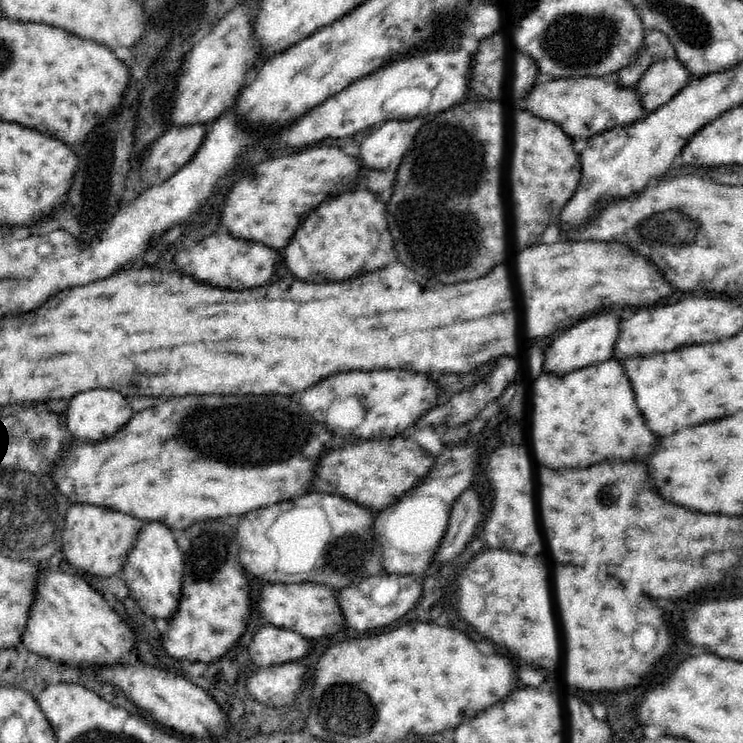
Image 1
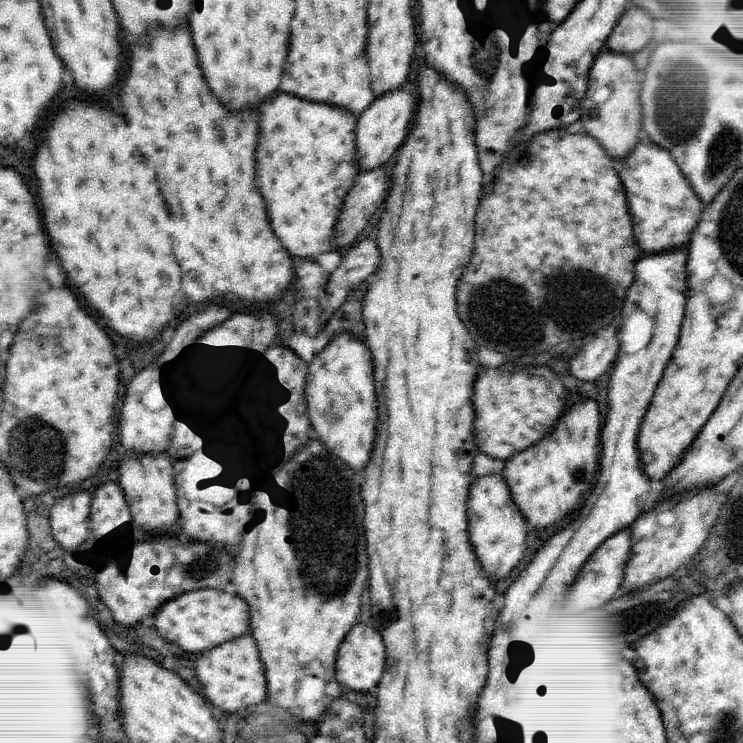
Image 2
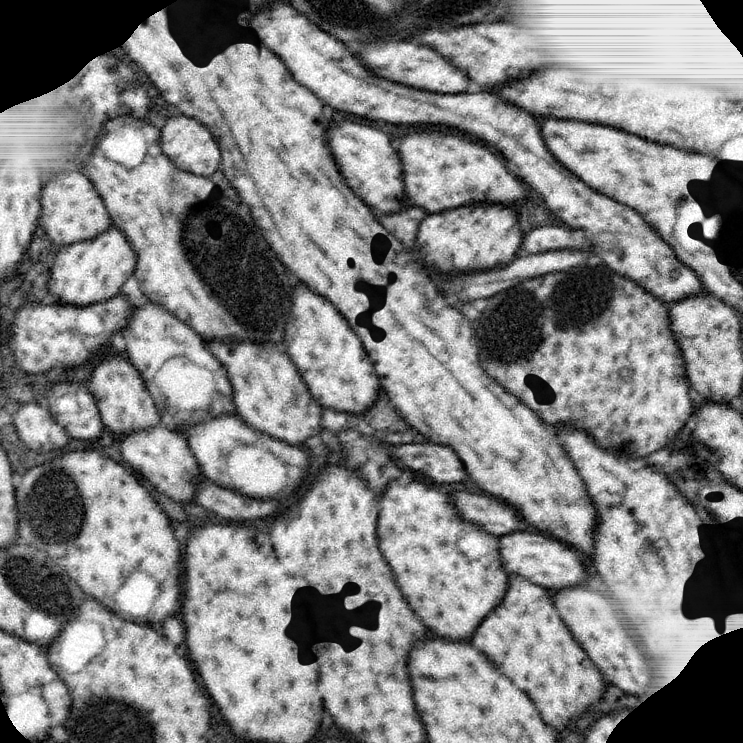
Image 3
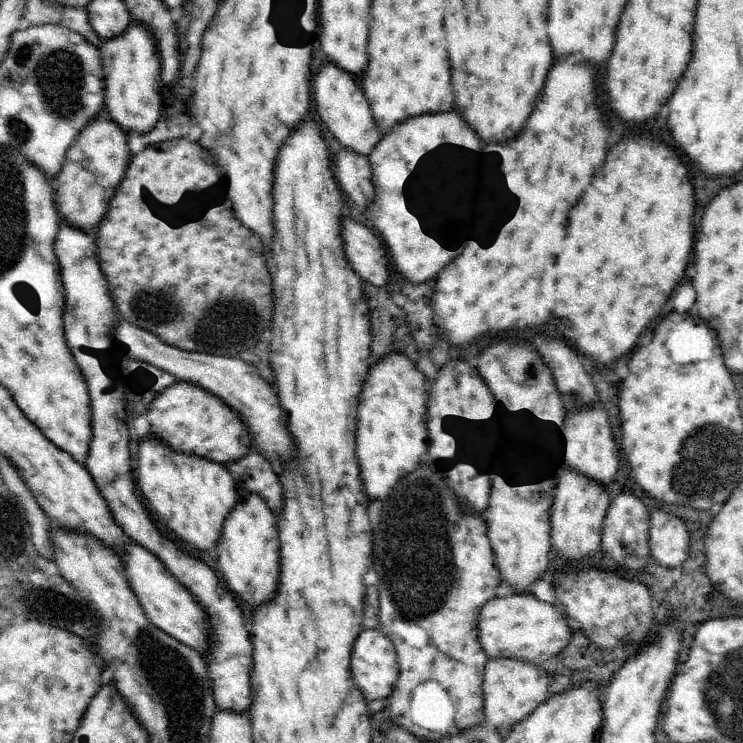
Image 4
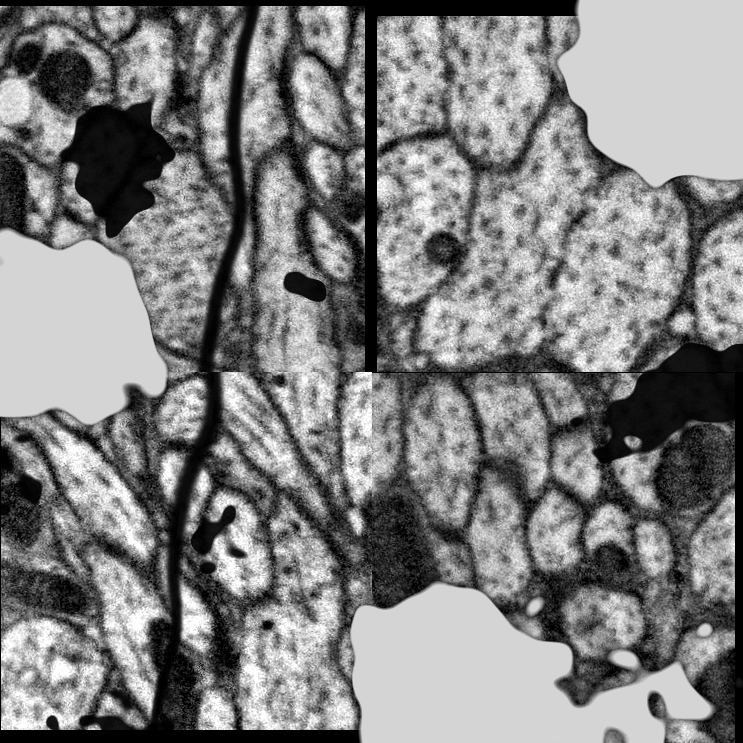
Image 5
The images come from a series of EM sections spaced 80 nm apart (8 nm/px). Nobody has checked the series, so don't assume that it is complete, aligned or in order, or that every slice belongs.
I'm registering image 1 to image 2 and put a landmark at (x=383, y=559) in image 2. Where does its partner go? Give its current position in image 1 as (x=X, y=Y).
(x=191, y=378)

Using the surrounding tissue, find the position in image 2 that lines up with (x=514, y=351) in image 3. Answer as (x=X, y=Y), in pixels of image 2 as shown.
(x=496, y=301)

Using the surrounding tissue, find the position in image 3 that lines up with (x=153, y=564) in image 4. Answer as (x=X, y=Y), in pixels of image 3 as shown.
(x=428, y=86)

